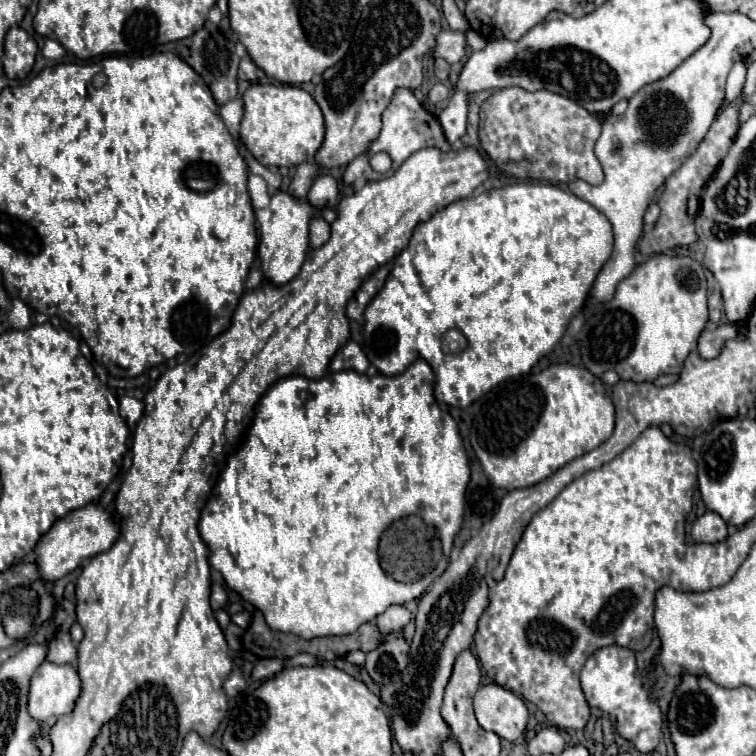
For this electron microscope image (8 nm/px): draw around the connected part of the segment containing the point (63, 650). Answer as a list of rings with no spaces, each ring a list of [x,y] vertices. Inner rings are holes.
[[[59,632],[49,642],[49,662],[55,664],[77,664],[77,646],[73,644],[69,632]]]

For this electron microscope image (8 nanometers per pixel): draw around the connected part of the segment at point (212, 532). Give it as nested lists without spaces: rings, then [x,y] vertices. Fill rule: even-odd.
[[[419,358],[403,374],[397,376],[377,374],[369,378],[355,370],[333,372],[331,380],[287,376],[277,380],[261,398],[243,444],[237,448],[235,454],[229,456],[227,466],[223,468],[221,478],[201,512],[199,534],[209,548],[209,564],[223,574],[231,590],[239,592],[247,602],[263,612],[269,628],[279,632],[291,632],[305,640],[311,640],[315,636],[351,634],[361,624],[373,622],[391,604],[405,604],[419,598],[433,582],[435,572],[441,572],[445,568],[453,538],[457,536],[463,522],[465,490],[469,484],[469,460],[457,430],[457,422],[451,418],[451,414],[441,412],[439,404],[435,402],[433,384],[435,374],[431,366],[423,358]]]

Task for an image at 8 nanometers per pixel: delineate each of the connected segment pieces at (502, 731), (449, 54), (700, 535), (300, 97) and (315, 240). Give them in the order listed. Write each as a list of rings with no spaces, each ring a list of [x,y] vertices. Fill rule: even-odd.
[[[485,684],[477,690],[473,704],[481,728],[495,732],[509,742],[523,736],[529,712],[521,696],[499,684]]]
[[[443,30],[437,38],[435,58],[445,58],[449,64],[455,64],[465,56],[465,48],[467,48],[465,32]]]
[[[705,512],[695,520],[691,538],[695,544],[717,544],[727,538],[727,524],[715,512]]]
[[[251,84],[245,94],[241,140],[263,166],[297,166],[313,160],[323,144],[323,114],[309,92],[289,84]]]
[[[315,218],[311,222],[311,248],[319,248],[329,240],[331,226],[323,218]]]

